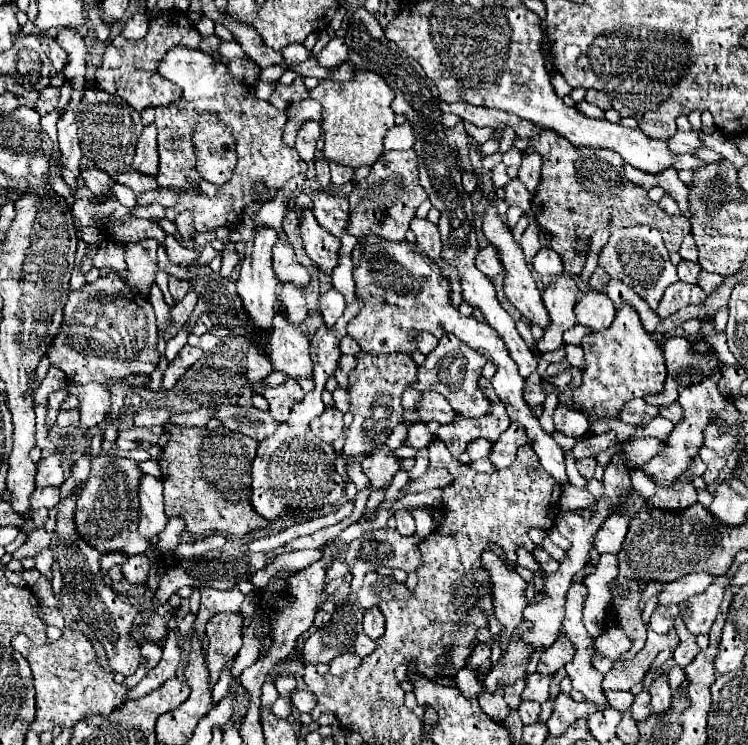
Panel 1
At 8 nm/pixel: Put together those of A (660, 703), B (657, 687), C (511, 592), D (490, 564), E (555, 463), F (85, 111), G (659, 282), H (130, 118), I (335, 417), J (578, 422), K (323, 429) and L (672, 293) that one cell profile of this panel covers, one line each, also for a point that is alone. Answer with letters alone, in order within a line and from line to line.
A B
C D
E
F H
G
I K
J
L

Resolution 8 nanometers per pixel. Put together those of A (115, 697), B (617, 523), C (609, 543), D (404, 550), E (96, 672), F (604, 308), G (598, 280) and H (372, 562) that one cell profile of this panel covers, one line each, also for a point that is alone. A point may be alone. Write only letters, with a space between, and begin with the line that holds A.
A E
B C
D H
F
G

